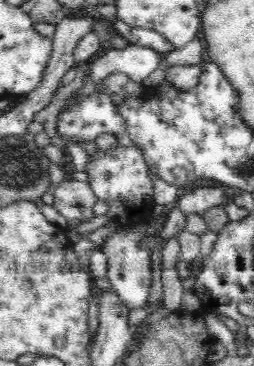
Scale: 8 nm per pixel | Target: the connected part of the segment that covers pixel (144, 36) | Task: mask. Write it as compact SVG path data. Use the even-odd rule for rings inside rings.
M119 18L108 20L111 22L111 26L114 30L122 37L125 37L129 43L138 43L164 54L173 52L177 49L174 43L167 37L164 37L164 35L149 27L132 27L129 23Z

